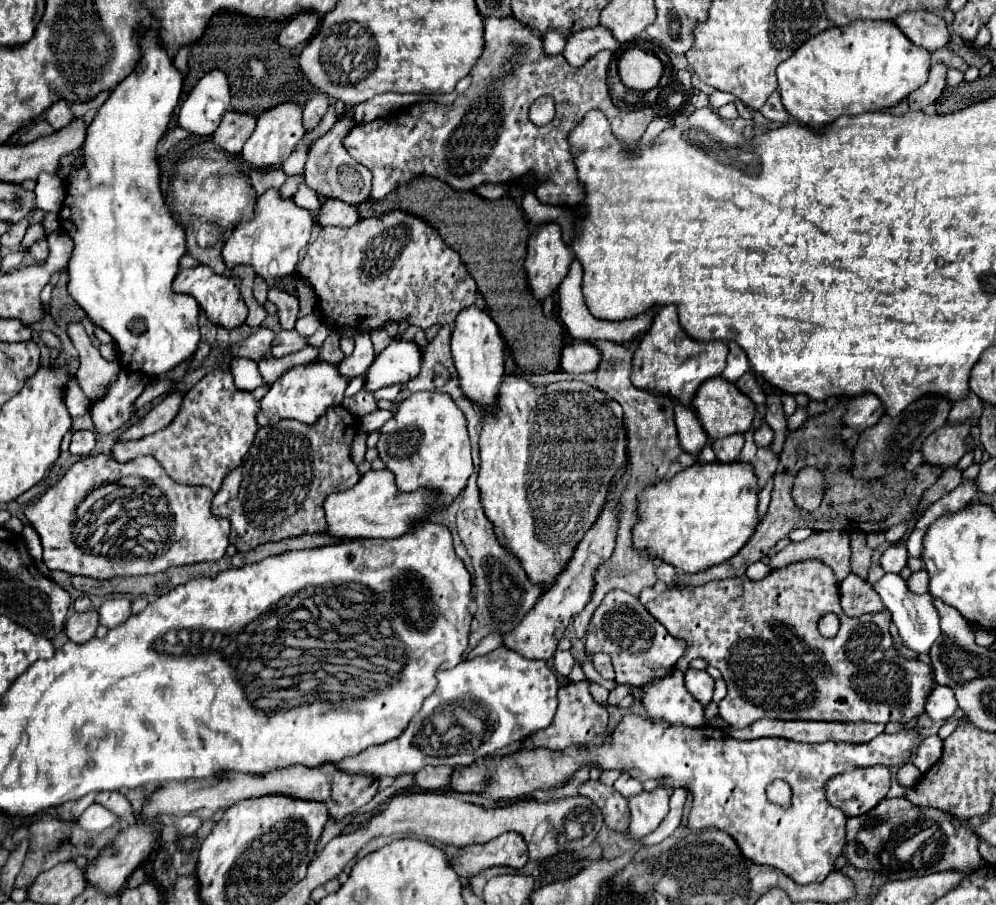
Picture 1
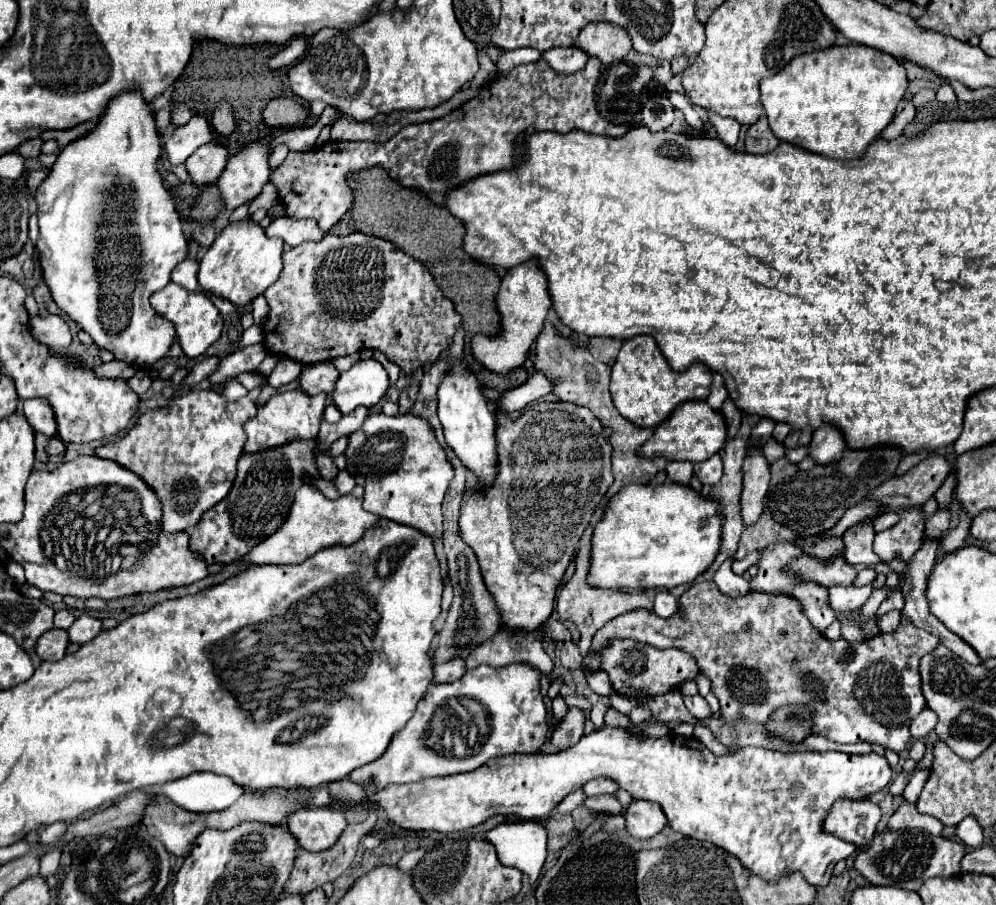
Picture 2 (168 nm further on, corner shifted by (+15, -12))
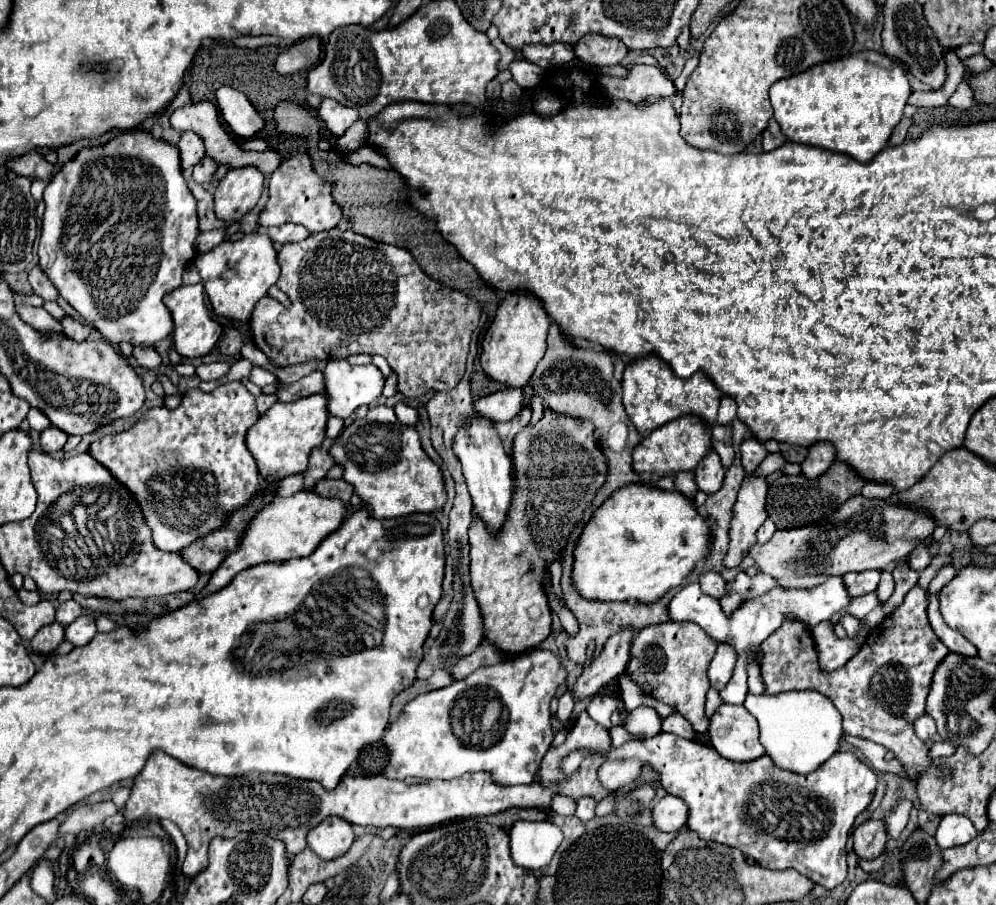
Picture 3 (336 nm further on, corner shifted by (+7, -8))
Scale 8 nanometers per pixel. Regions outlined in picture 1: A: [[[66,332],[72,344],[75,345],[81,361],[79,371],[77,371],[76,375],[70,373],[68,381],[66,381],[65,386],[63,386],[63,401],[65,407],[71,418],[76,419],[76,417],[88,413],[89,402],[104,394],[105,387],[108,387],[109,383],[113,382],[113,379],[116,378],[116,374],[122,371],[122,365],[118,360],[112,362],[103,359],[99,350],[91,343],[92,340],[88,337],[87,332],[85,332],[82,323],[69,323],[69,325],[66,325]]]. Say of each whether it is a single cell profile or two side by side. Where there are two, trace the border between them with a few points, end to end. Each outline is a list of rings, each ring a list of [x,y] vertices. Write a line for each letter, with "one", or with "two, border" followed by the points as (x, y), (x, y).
A: two, border (76, 375), (80, 388), (91, 400)

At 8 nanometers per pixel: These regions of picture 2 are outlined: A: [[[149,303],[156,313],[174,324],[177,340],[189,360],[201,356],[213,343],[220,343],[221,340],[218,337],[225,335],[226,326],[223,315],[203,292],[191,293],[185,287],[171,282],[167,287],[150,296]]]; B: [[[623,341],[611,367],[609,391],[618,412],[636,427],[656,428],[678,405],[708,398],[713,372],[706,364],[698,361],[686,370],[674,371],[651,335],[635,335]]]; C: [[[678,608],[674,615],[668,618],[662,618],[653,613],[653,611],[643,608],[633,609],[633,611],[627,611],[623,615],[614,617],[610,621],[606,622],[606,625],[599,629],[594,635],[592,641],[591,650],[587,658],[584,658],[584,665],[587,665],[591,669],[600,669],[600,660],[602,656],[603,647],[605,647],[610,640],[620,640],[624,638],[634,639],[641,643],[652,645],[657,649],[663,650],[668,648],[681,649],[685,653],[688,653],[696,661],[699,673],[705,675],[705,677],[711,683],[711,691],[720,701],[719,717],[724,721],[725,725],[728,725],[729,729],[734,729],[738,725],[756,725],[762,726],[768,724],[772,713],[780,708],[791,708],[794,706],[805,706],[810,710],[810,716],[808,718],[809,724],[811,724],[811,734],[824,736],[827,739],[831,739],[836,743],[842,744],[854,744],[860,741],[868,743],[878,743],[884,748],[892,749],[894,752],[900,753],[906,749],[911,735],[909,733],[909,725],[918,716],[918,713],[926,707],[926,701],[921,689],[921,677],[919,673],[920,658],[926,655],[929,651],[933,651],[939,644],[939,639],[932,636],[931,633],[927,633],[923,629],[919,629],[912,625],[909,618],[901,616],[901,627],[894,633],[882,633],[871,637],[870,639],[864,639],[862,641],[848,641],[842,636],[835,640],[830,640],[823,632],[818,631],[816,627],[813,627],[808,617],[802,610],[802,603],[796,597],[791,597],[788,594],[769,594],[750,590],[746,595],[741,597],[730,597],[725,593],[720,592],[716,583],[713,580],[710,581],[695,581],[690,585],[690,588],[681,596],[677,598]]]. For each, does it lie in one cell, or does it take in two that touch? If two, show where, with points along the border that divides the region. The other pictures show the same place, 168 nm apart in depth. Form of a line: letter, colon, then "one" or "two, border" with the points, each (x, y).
A: one
B: one
C: one

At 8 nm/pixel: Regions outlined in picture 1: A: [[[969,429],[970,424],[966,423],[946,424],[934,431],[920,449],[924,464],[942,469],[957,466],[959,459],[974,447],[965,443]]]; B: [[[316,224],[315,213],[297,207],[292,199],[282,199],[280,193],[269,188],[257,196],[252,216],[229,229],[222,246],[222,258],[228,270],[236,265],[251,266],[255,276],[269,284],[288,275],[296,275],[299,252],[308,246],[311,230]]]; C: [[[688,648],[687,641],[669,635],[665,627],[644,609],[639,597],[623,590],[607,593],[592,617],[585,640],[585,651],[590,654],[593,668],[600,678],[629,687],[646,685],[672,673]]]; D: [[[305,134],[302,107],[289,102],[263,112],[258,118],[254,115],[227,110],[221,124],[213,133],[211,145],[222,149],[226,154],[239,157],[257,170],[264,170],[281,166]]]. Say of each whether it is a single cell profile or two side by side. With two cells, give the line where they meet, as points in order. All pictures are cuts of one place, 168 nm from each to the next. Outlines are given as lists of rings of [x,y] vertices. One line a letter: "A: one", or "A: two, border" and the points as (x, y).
A: one
B: one
C: two, border (590, 654), (593, 652), (604, 652), (611, 659), (615, 675), (614, 679)
D: two, border (257, 118), (254, 128), (244, 143), (239, 156)

